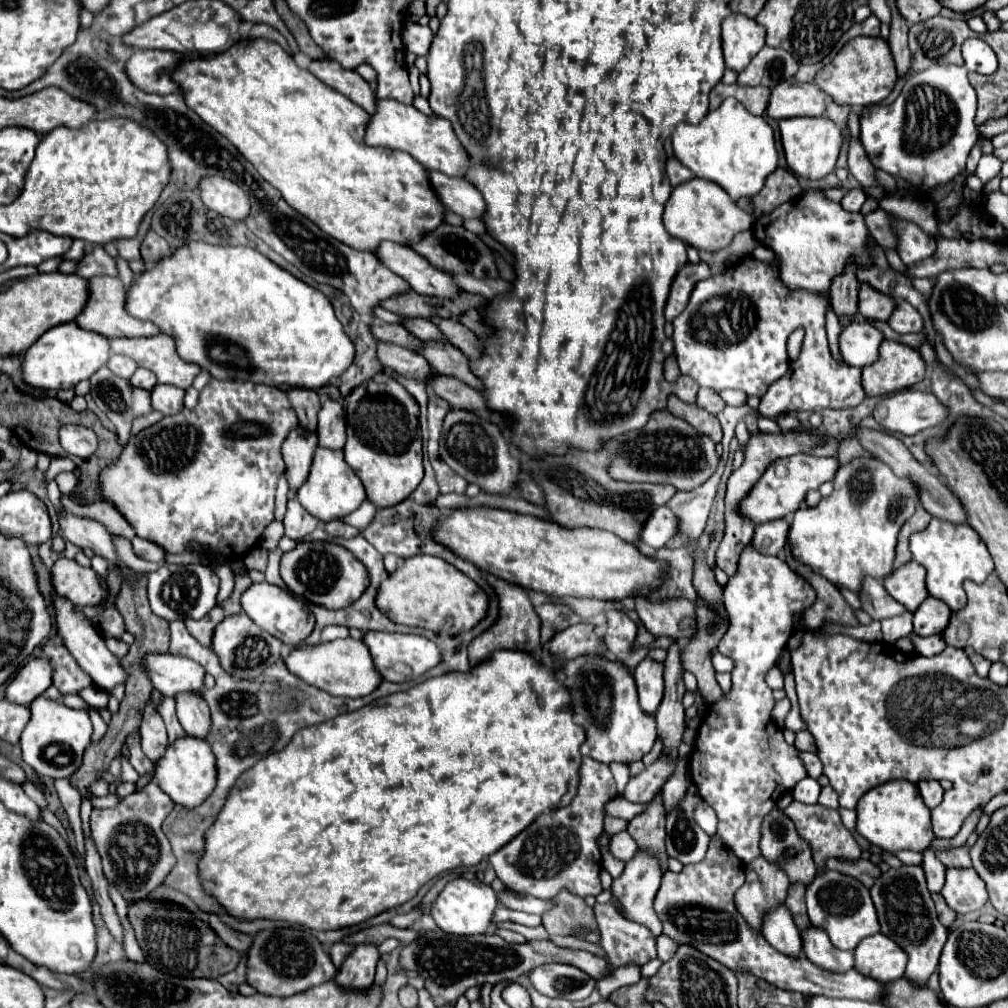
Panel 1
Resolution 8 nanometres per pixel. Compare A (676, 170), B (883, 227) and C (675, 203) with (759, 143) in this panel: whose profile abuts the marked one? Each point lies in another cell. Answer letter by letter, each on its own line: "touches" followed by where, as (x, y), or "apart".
A: touches (685, 165)
B: apart
C: touches (719, 186)

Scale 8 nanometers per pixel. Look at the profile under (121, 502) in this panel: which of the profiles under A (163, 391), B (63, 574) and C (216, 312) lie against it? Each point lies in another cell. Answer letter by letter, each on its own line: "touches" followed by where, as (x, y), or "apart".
A: touches (175, 414)
B: apart
C: touches (252, 381)

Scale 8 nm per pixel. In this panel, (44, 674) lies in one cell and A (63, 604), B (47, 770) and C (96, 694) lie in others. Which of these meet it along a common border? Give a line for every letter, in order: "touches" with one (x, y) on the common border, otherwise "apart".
A: apart
B: touches (35, 698)
C: apart

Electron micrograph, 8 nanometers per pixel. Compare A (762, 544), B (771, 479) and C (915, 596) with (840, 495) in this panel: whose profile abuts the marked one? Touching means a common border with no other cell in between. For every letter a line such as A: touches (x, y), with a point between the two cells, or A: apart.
A: touches (788, 532)
B: touches (835, 473)
C: touches (889, 575)

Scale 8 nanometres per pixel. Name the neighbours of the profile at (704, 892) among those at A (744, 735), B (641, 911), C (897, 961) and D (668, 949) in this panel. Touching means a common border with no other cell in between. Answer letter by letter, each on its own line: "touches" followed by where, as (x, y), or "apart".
A: touches (729, 847)
B: touches (653, 905)
C: touches (866, 976)
D: touches (670, 937)

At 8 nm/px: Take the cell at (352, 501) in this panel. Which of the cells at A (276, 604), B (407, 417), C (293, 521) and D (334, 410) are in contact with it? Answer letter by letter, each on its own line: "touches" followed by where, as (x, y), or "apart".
A: apart
B: touches (354, 473)
C: touches (308, 511)
D: touches (330, 448)

